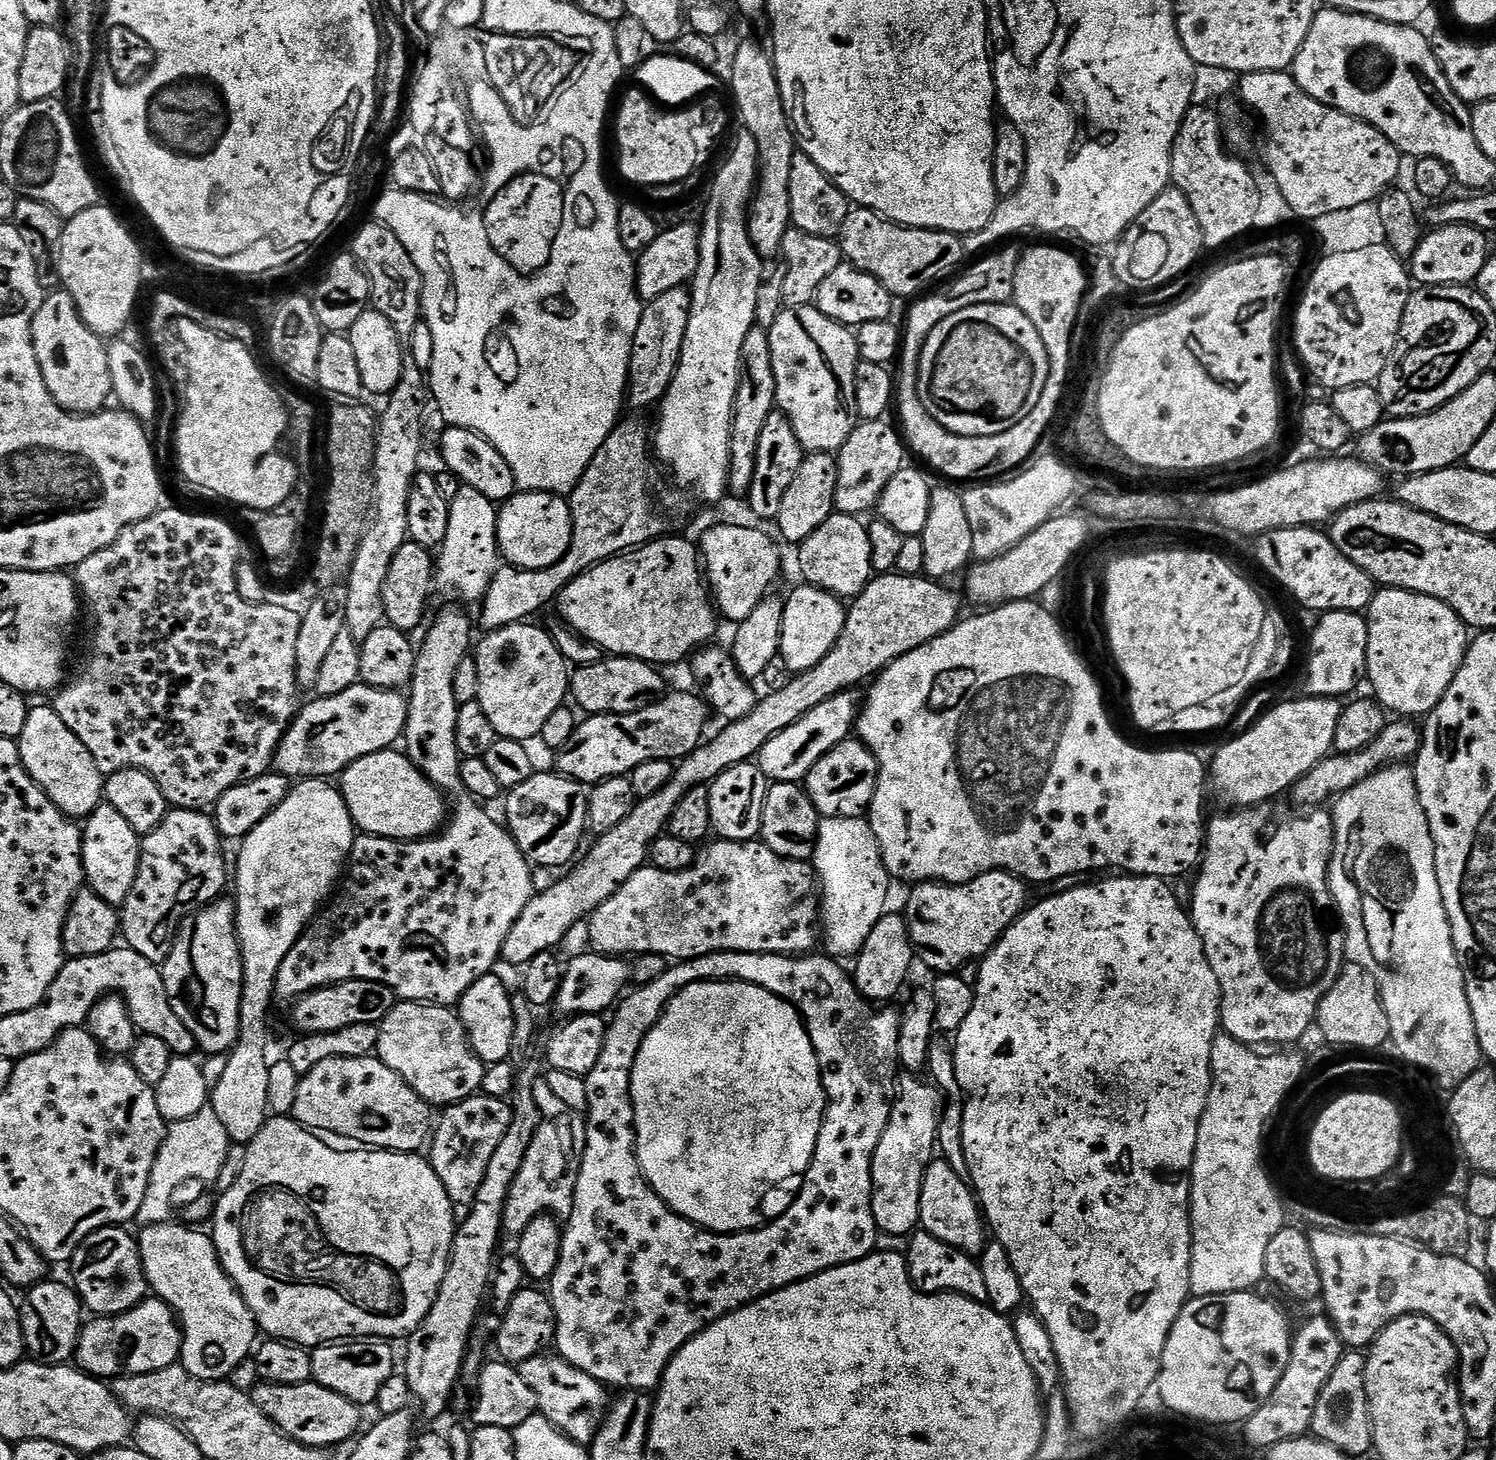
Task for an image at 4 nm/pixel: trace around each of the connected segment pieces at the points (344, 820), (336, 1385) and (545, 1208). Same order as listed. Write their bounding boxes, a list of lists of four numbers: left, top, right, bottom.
[[210,778,358,1146],[311,1342,398,1406],[503,1078,588,1238]]

